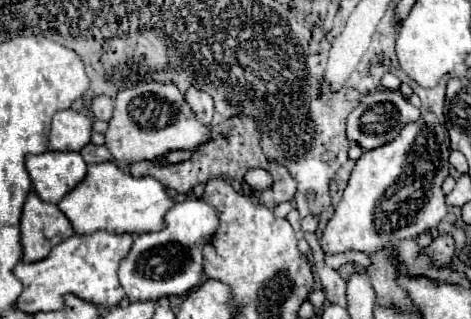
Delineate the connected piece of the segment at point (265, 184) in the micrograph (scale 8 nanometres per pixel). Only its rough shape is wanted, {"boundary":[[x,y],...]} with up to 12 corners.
{"boundary":[[261,168],[249,170],[244,180],[253,190],[267,190],[271,176]]}

